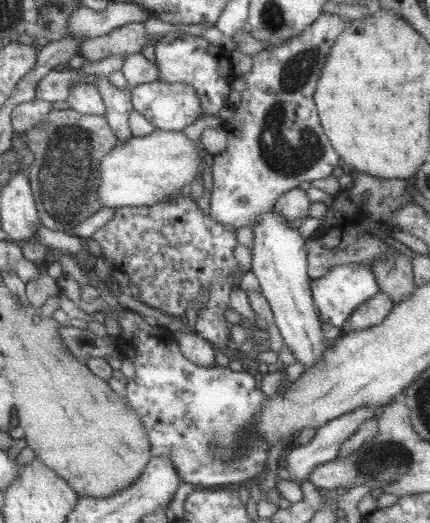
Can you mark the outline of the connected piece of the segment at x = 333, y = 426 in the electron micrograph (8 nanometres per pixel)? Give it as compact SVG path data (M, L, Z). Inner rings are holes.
M366 406L365 408L356 408L351 412L346 412L345 414L332 418L316 429L313 438L309 442L293 448L285 457L285 464L283 464L285 467L284 469L294 478L292 481L301 484L303 480L308 480L308 474L314 467L326 463L327 461L334 460L342 443L359 428L359 425L363 421L376 417L379 409L378 406Z

